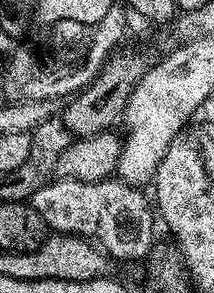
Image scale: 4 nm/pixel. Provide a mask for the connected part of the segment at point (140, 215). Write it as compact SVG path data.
M53 179L36 192L30 203L42 215L52 233L73 233L99 245L109 258L136 261L147 258L152 249L154 205L144 198L145 190L119 179L107 181L61 181Z

